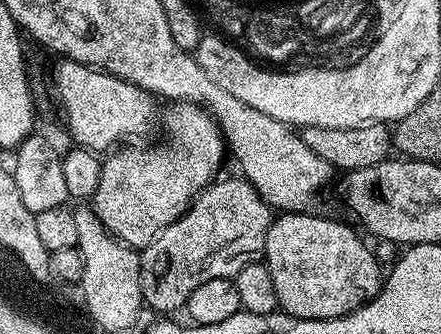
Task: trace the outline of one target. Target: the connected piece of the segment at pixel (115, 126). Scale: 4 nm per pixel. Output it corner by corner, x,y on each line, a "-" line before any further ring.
63,58
58,63
51,80
55,83
55,96
59,99
63,120
75,139
72,141
78,147
103,154
112,146
138,141
135,140
138,136
146,134
147,120
153,119
154,116
156,119
157,116
157,100
150,92
99,68
85,66
81,62

